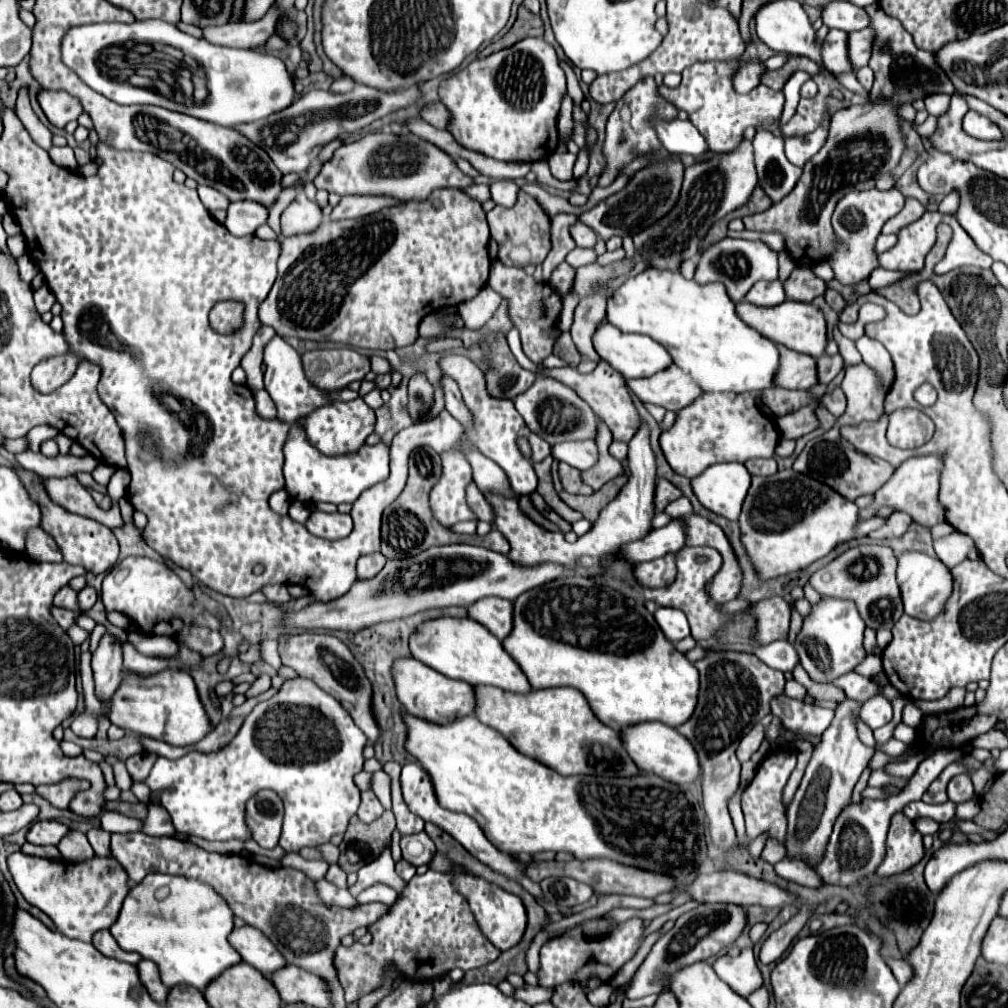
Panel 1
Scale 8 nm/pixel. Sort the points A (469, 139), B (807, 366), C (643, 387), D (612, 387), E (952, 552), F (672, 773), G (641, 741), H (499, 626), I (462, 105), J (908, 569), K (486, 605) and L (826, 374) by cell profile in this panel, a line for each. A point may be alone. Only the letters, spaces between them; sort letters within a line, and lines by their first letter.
A I
B
C
D
E
F G
H K
J
L

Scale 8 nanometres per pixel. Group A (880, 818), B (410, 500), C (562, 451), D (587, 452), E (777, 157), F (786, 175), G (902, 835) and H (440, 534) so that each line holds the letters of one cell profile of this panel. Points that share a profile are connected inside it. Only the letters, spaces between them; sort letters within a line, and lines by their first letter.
A
B H
C D
E F
G

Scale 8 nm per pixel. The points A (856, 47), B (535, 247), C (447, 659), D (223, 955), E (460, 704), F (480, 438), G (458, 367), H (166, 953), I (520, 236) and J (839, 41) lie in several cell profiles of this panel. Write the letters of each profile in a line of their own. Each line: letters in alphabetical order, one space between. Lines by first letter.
A
B I
C
D H
E
F G
J

